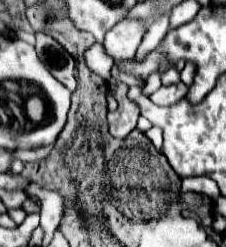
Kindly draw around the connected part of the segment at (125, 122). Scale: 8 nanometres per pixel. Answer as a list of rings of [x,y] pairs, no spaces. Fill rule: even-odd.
[[[119,83],[115,85],[115,99],[119,103],[117,111],[107,113],[107,121],[109,121],[109,133],[117,139],[125,139],[137,125],[139,119],[139,105],[129,101],[127,97],[127,85]]]

